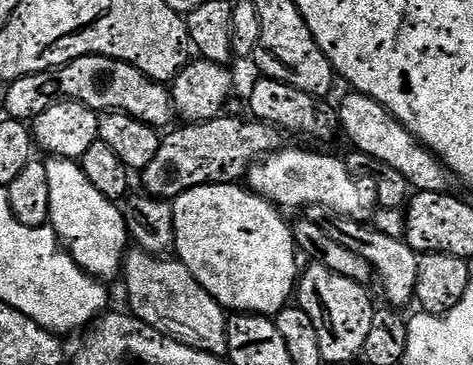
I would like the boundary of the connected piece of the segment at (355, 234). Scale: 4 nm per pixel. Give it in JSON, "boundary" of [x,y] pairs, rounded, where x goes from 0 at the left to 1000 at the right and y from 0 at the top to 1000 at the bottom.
{"boundary":[[[664,562],[649,570],[647,595],[681,625],[715,671],[732,671],[732,682],[748,682],[786,732],[789,745],[812,773],[812,808],[822,819],[827,838],[837,847],[854,847],[863,827],[871,830],[879,816],[879,773],[884,770],[884,737],[890,701],[854,655],[816,649],[799,625],[778,611],[759,611],[746,600],[734,600],[723,584],[706,584],[706,573]]]}

